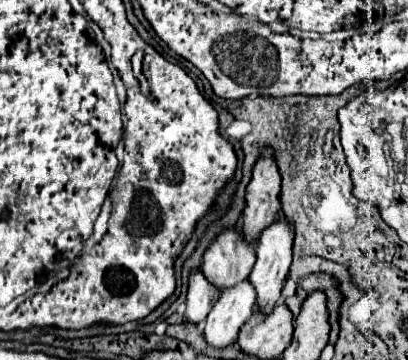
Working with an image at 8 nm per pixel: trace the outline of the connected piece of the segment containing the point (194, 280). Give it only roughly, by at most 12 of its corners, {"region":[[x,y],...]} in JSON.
{"region":[[202,272],[190,276],[184,320],[200,324],[220,292]]}

